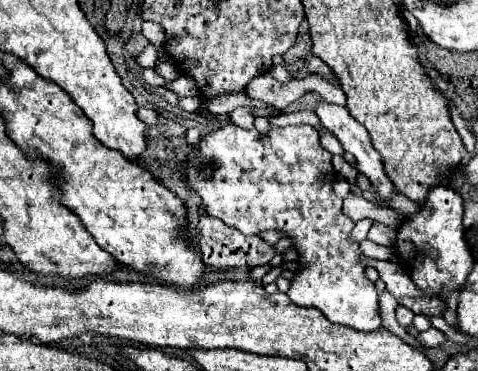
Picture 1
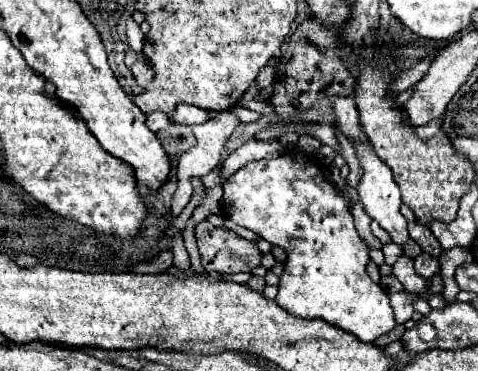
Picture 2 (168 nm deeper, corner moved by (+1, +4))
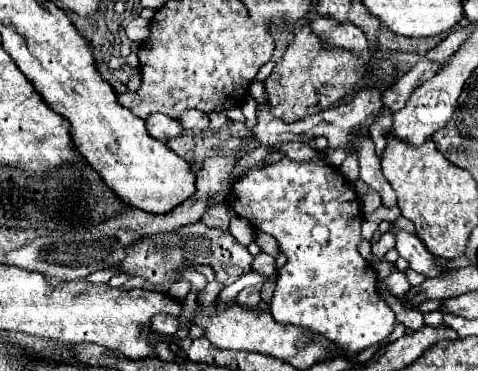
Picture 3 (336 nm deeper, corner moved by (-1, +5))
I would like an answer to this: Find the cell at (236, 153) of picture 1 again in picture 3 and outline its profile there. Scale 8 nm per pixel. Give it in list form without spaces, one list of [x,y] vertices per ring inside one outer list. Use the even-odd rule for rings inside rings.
[[[284,157],[276,165],[248,171],[244,177],[236,179],[232,185],[232,199],[236,203],[228,201],[228,205],[236,211],[236,215],[248,219],[252,229],[272,235],[288,259],[286,265],[278,269],[276,291],[270,303],[270,313],[278,323],[300,325],[310,331],[310,335],[324,335],[336,343],[338,349],[352,355],[384,341],[392,333],[396,315],[378,293],[378,277],[374,269],[358,253],[358,245],[364,241],[358,193],[338,169],[324,161],[298,163]]]

